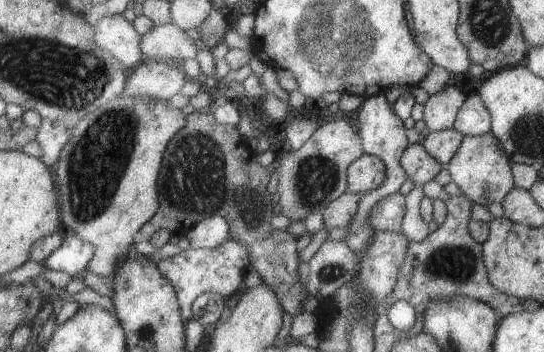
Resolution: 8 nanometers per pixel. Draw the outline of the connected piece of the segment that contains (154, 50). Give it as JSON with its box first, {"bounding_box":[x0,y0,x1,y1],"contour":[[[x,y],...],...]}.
{"bounding_box":[140,23,198,62],"contour":[[[166,23],[152,27],[140,37],[142,62],[196,60],[198,49],[186,31]]]}

